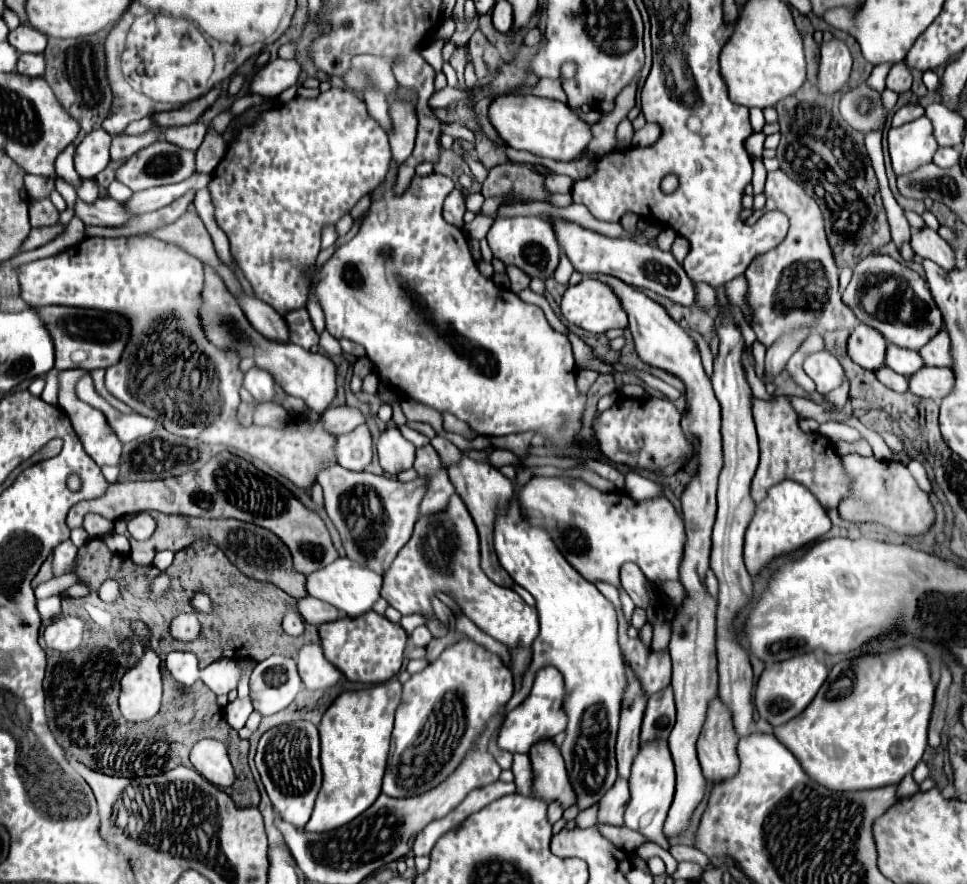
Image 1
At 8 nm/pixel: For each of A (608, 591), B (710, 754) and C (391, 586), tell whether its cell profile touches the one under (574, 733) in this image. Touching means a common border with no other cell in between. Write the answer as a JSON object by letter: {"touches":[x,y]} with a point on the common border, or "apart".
{"A":{"touches":[605,596]},"B":"apart","C":{"touches":[533,641]}}

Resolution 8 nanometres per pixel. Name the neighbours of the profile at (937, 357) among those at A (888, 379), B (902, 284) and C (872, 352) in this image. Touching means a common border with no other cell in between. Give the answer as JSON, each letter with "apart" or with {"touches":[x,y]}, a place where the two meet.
{"A":"apart","B":{"touches":[930,339]},"C":"apart"}

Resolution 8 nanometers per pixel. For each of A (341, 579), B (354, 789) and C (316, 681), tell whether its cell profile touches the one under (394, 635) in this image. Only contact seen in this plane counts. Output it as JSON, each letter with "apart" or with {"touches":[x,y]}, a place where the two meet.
{"A":{"touches":[356,616]},"B":{"touches":[386,681]},"C":{"touches":[330,661]}}

